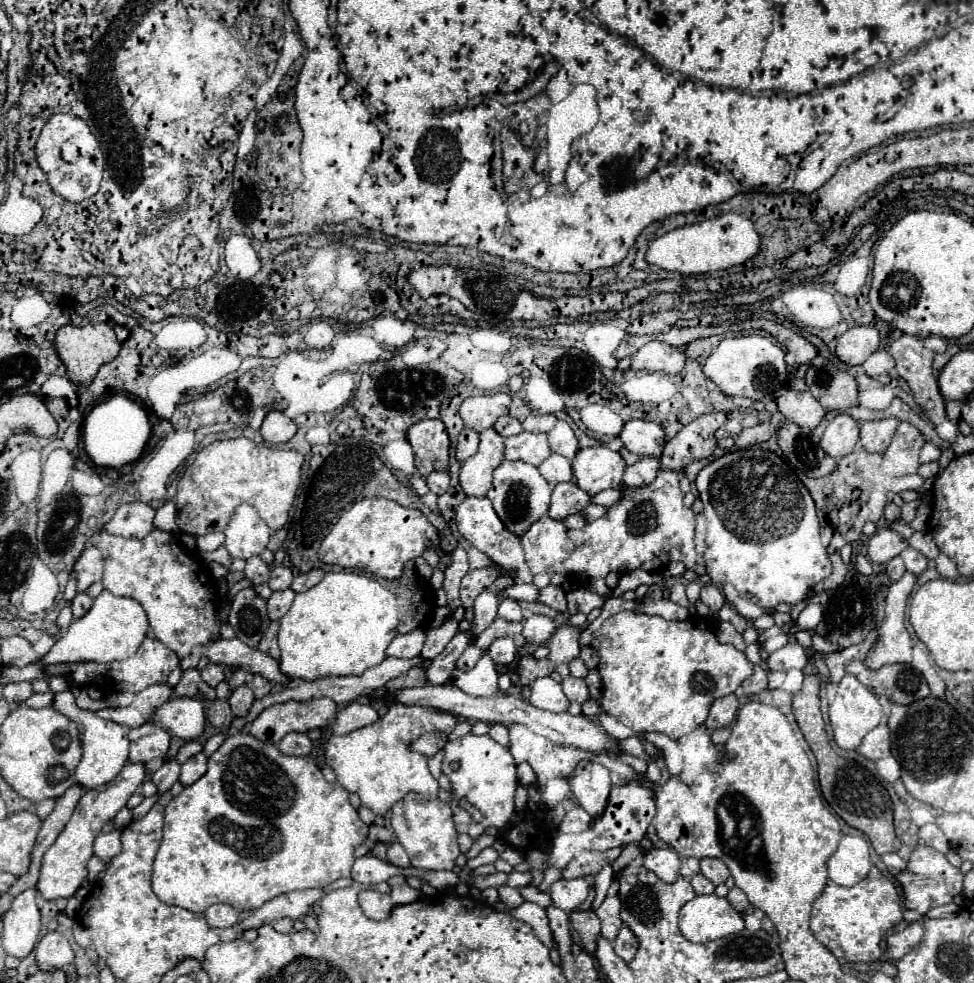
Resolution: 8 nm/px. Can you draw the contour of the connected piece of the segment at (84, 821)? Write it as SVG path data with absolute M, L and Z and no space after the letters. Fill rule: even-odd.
M126 763L124 769L118 773L118 777L114 781L110 781L108 785L102 785L100 789L88 789L82 799L78 801L70 821L66 823L64 831L58 835L58 839L54 841L54 845L44 853L42 859L42 869L40 869L40 879L36 889L42 893L44 899L60 899L60 897L72 897L76 893L76 889L82 885L82 881L88 875L86 863L88 859L94 855L92 851L92 843L96 839L96 831L102 831L102 825L110 819L114 819L114 815L126 807L128 799L132 797L132 793L142 785L144 781L144 765L132 765Z

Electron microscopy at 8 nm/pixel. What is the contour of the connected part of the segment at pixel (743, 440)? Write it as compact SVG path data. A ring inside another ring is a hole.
M758 423L754 427L748 427L744 429L738 439L736 439L736 447L738 449L744 449L744 447L750 447L750 445L756 445L756 443L764 443L768 441L770 437L774 435L770 423Z

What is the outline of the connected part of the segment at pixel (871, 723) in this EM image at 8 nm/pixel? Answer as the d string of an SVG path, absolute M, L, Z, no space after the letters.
M846 673L842 677L842 681L838 683L834 701L830 703L830 723L832 723L834 741L838 743L838 747L856 749L860 745L860 741L864 739L864 735L868 731L872 731L882 721L882 717L884 717L884 713L878 703L878 697L868 687L864 687L854 675Z

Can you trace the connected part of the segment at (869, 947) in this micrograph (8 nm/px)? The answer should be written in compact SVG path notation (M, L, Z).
M872 867L868 877L854 887L834 885L832 881L824 887L812 905L810 931L814 937L828 947L838 959L854 963L870 963L882 957L880 941L896 923L902 921L902 905L896 885L884 877L878 867Z

